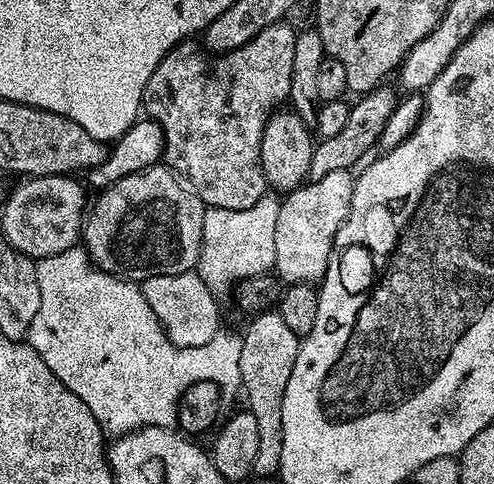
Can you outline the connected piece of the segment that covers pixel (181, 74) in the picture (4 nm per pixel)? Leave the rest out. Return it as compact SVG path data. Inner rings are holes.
M279 20L270 26L266 26L266 30L254 34L254 38L250 38L250 42L230 49L228 52L209 54L199 43L181 42L165 54L158 66L154 66L154 74L150 74L150 82L146 82L146 90L142 97L143 111L160 124L164 134L163 163L171 168L177 176L186 181L188 187L195 192L196 197L205 206L209 208L226 207L228 210L246 210L247 207L254 206L269 191L266 178L262 174L262 130L266 130L266 122L272 117L273 112L283 105L280 103L285 103L288 100L290 94L290 70L294 70L296 34L297 29L295 27L291 28L288 22Z

